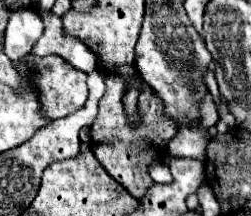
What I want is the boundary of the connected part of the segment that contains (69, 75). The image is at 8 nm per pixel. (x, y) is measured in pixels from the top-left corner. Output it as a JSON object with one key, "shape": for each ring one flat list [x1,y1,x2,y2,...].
{"shape":[[30,55,30,61,36,67,34,85,40,91,42,113,48,119,66,117,84,107,88,99,86,73,66,65,58,57]]}

